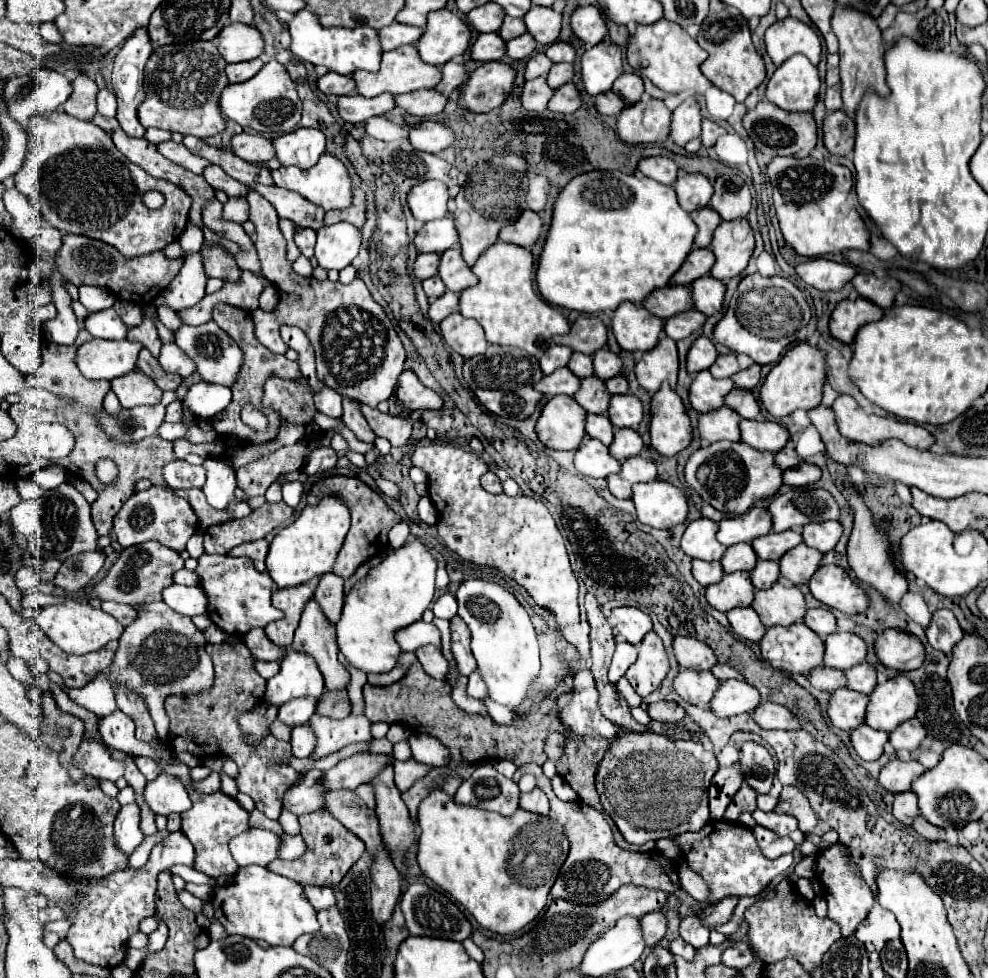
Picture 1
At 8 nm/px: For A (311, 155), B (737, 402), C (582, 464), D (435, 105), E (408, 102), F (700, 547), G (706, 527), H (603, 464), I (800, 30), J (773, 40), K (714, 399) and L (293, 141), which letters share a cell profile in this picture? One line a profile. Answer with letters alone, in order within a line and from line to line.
A L
B
C H
D E
F G
I J
K

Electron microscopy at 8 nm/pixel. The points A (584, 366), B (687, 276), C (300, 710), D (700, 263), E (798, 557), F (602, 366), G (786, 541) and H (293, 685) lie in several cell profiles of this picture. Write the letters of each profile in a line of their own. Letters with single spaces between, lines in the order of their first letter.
A
B D
C
E
F
G
H

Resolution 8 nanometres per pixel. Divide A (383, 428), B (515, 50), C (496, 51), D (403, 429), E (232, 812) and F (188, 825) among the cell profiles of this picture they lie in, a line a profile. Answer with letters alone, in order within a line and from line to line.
A D
B
C
E F

